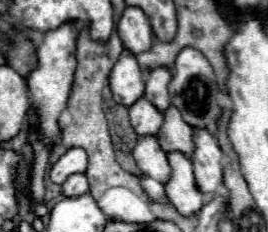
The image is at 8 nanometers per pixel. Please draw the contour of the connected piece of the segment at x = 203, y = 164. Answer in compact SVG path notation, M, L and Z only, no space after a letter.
M197 129L193 141L195 141L195 153L191 161L197 185L203 193L215 193L223 183L223 173L221 173L223 153L217 145L217 139L205 129Z

